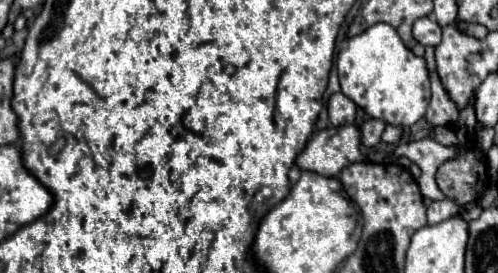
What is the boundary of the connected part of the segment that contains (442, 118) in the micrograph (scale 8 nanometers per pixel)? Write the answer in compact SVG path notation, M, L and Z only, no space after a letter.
M425 47L424 59L428 63L430 83L432 83L432 99L430 99L430 105L428 105L428 111L426 111L426 119L428 119L430 125L442 125L442 127L456 125L456 121L458 121L458 107L450 99L448 91L444 89L444 85L438 79L433 47Z

